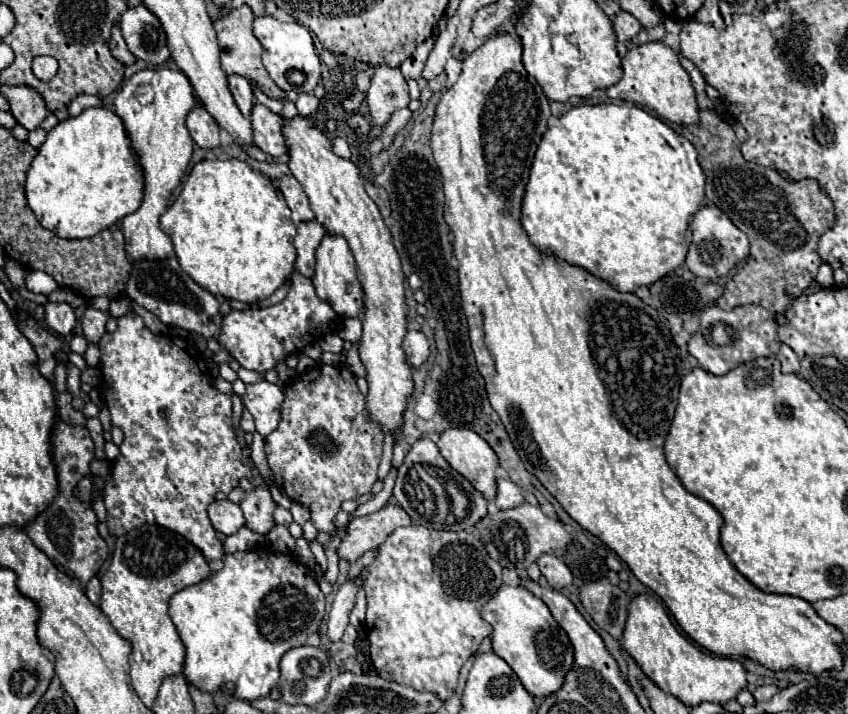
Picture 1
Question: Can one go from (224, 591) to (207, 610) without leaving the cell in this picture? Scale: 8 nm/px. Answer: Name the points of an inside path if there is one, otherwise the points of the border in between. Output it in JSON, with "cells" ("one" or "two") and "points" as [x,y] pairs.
{"cells":"one","points":[[217,602]]}

